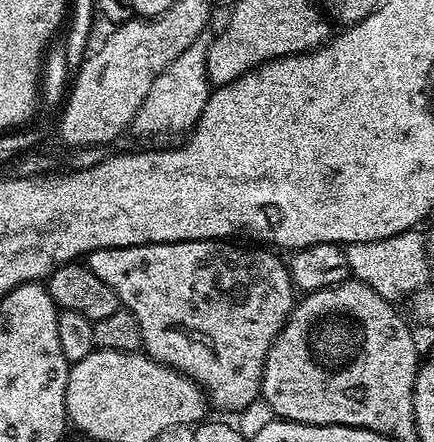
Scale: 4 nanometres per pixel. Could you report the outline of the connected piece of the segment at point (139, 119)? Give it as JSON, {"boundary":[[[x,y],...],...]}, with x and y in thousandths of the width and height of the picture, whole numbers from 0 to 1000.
{"boundary":[[[475,86],[452,88],[350,186],[339,219],[300,278],[300,294],[306,301],[320,305],[403,301],[426,285],[440,292],[454,278],[486,204],[475,156],[479,100]]]}

